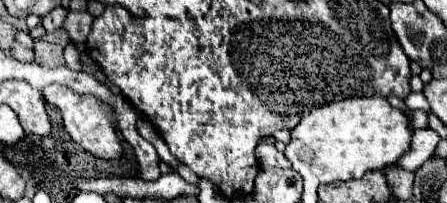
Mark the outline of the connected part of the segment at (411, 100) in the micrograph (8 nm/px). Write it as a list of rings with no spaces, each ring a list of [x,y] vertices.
[[[417,92],[417,94],[409,94],[403,102],[407,104],[409,110],[417,110],[417,108],[419,108],[419,110],[429,112],[429,104],[427,104],[427,100],[425,100],[425,96],[423,96],[421,92]]]

